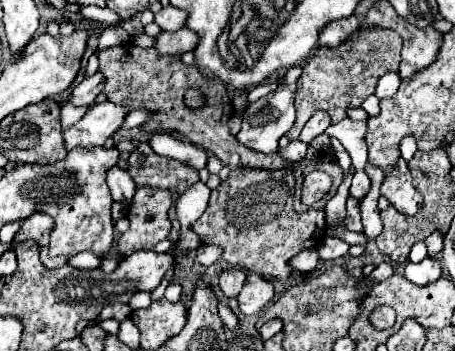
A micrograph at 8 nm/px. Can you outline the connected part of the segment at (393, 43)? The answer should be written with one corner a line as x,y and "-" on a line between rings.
367,27
355,31
345,43
335,49
319,47
311,59
303,63
303,73
297,79
295,91
295,109
297,119
295,125
289,129
287,137
293,141
299,137
303,125
315,111
327,111
333,123
339,123
347,117
349,107
359,107
365,97
375,93
377,81
381,75
399,69
399,53
401,53
403,39
393,29
381,27

